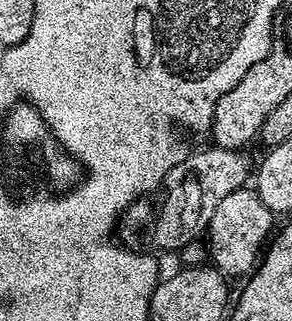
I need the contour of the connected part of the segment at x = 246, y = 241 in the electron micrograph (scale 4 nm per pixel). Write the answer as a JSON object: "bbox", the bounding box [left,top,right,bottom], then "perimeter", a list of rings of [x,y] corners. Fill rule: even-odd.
{"bbox":[206,187,273,279],"perimeter":[[[245,187],[226,195],[226,199],[222,199],[221,205],[214,210],[214,219],[210,219],[208,224],[206,244],[211,264],[228,279],[251,274],[273,232],[272,220],[272,210],[262,203],[255,188]]]}

